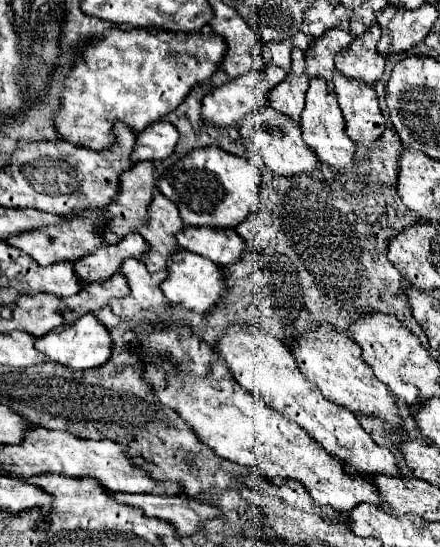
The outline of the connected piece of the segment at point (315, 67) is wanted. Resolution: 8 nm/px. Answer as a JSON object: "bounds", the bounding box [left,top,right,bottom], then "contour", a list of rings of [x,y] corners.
{"bounds":[306,27,354,89],"contour":[[[338,27],[324,31],[320,39],[314,39],[308,47],[306,55],[306,75],[308,77],[322,77],[328,83],[328,89],[332,89],[332,73],[334,73],[334,57],[344,45],[348,45],[354,37],[350,31],[342,31]]]}

